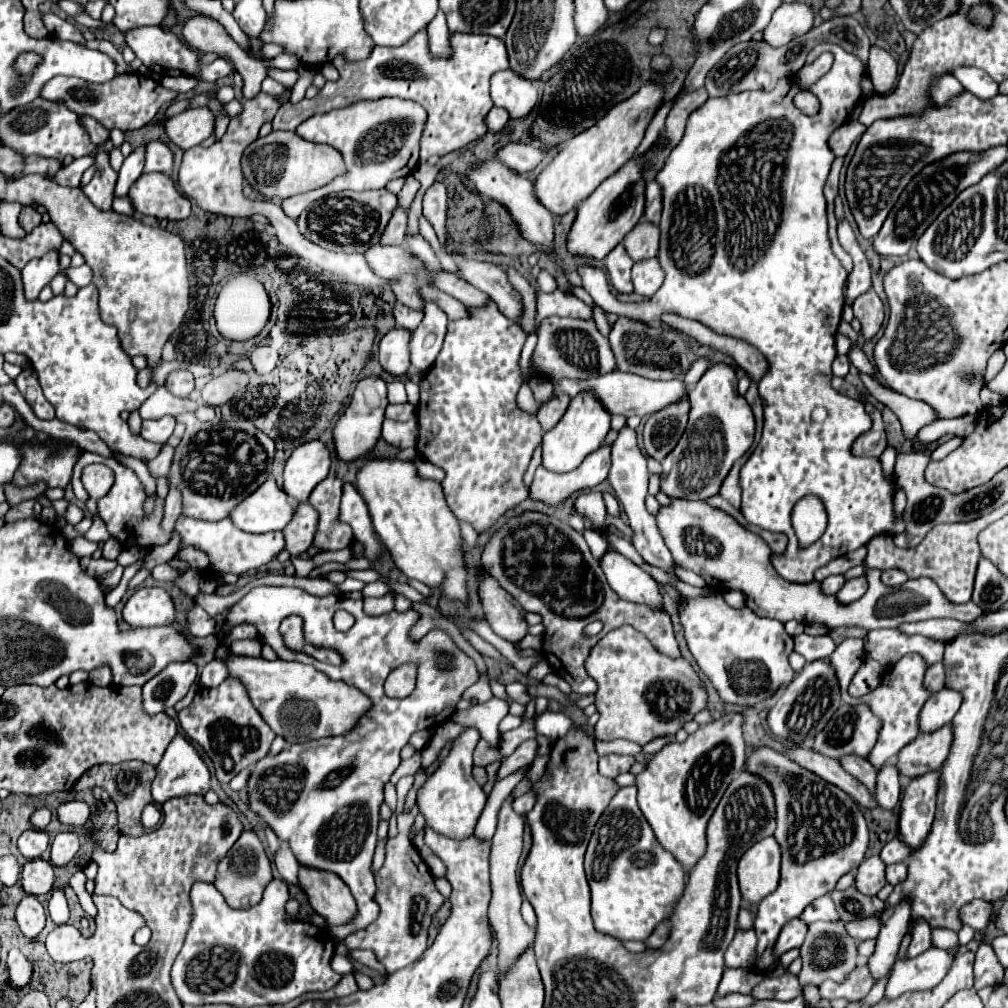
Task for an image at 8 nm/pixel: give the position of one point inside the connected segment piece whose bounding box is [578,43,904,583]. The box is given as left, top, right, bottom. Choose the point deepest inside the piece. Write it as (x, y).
(760, 268)

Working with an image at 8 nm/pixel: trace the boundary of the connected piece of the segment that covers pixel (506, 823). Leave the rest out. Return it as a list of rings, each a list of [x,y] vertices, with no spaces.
[[[508,795],[500,807],[498,813],[498,829],[496,835],[492,837],[492,851],[490,851],[490,881],[492,881],[492,901],[490,901],[490,923],[496,931],[498,937],[498,965],[504,967],[504,963],[512,963],[524,947],[534,945],[534,929],[528,927],[520,915],[520,905],[522,905],[522,889],[520,889],[520,879],[518,879],[518,861],[522,855],[522,815],[518,815],[512,809],[514,797]]]

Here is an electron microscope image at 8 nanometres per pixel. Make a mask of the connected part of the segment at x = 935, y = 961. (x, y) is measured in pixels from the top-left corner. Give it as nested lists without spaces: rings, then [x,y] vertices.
[[[928,949],[914,959],[898,959],[894,963],[894,973],[886,985],[886,997],[896,999],[906,991],[926,991],[936,987],[946,973],[954,955],[946,949]]]

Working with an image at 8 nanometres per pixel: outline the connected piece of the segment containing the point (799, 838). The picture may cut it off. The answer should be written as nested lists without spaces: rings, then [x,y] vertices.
[[[756,747],[748,753],[746,771],[760,775],[770,787],[776,803],[776,829],[774,839],[782,849],[780,885],[760,905],[754,919],[754,931],[758,937],[754,969],[768,973],[778,961],[774,945],[780,929],[800,915],[814,899],[830,893],[836,881],[856,871],[868,849],[868,827],[860,813],[860,807],[850,795],[844,795],[840,787],[832,787],[828,781],[812,775],[812,771],[800,767],[796,761],[772,747]]]

